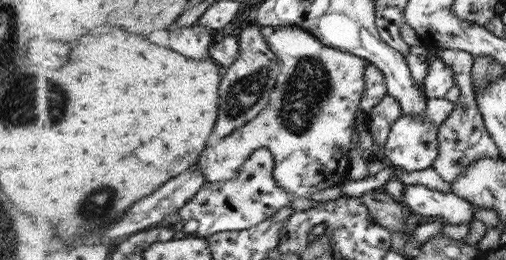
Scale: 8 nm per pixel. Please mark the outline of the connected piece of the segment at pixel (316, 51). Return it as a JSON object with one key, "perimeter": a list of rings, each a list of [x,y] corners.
{"perimeter":[[[293,25],[265,27],[265,36],[273,36],[271,48],[281,59],[281,77],[272,94],[270,105],[249,124],[224,139],[215,140],[193,169],[203,171],[207,182],[233,180],[244,170],[254,152],[271,150],[276,156],[274,175],[278,185],[295,198],[310,198],[311,194],[339,185],[348,179],[351,167],[351,148],[356,112],[363,98],[365,68],[369,64],[363,56],[343,52],[341,49],[321,44],[311,30]]]}

